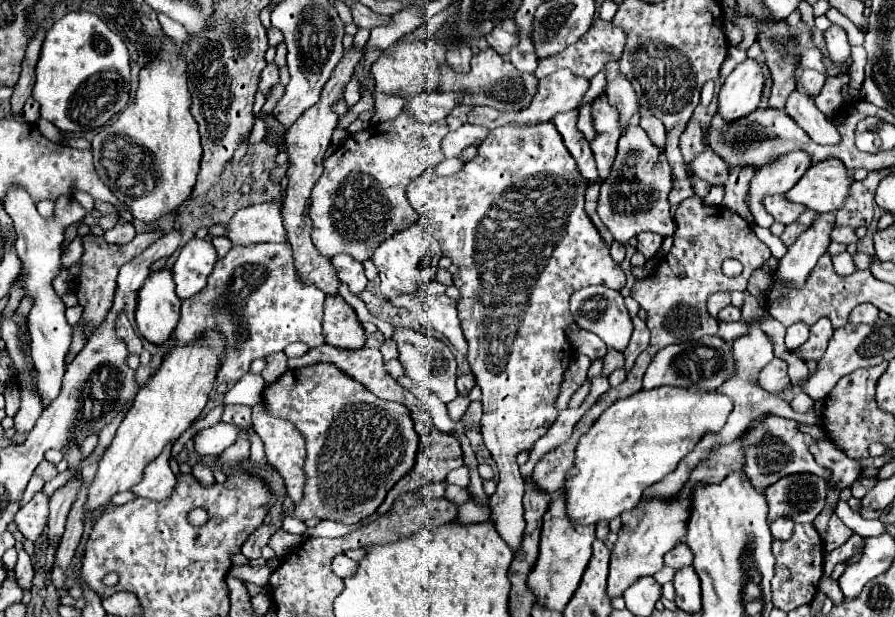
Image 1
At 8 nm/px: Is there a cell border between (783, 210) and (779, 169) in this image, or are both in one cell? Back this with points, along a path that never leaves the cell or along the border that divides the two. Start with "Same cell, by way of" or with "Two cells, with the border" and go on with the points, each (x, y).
Two cells, with the border (775, 221), (774, 218), (772, 218), (772, 215), (764, 208), (763, 199), (771, 195), (784, 195)

